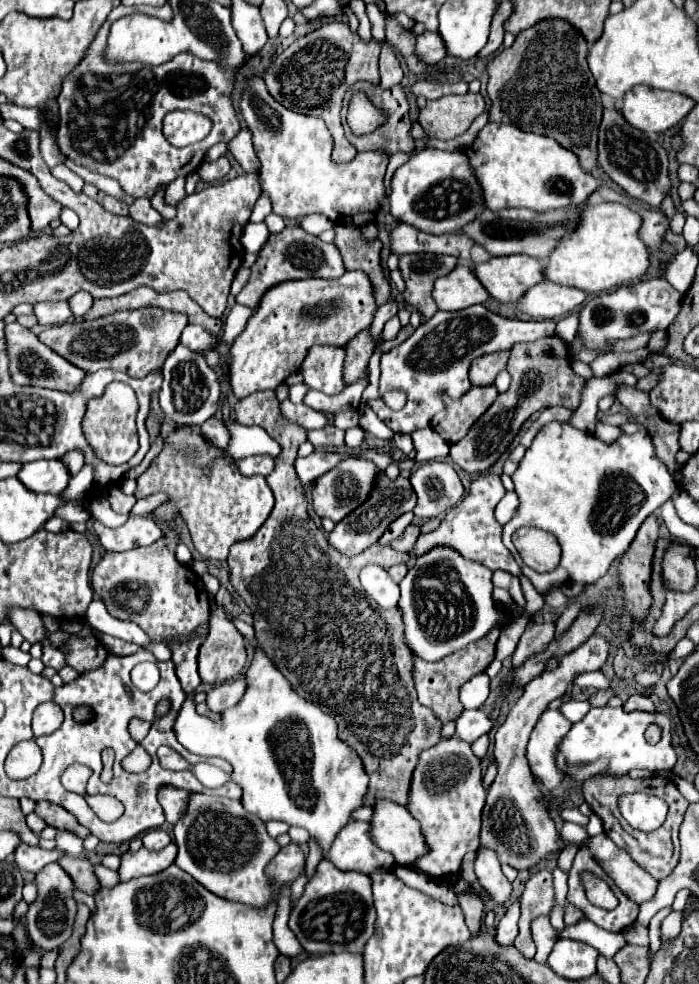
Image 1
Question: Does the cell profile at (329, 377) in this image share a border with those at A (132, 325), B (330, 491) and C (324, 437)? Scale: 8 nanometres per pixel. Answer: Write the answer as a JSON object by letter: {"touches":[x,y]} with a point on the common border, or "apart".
{"A":"apart","B":"apart","C":"apart"}

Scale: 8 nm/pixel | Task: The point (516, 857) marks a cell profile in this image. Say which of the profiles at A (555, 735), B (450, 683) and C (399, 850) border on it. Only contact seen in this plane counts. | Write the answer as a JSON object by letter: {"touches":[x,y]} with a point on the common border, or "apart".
{"A":{"touches":[528,742]},"B":"apart","C":"apart"}

